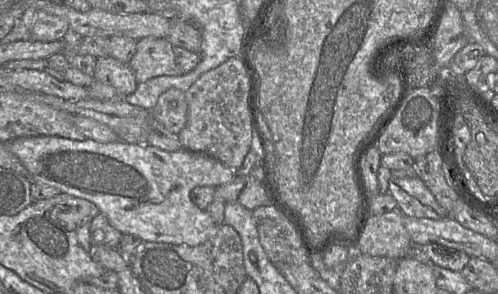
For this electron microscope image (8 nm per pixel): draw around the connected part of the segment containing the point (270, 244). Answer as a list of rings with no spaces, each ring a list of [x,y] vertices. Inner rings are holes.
[[[263,205],[252,210],[259,241],[268,259],[275,265],[310,263],[292,223],[274,206]]]

